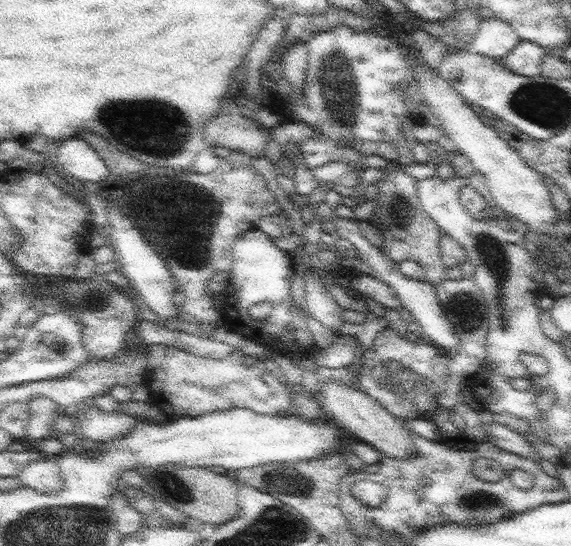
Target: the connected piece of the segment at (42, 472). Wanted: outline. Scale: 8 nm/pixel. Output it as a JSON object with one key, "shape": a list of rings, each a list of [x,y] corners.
{"shape":[[[46,455],[44,459],[38,459],[24,465],[18,473],[20,482],[31,492],[40,492],[44,494],[58,493],[62,491],[64,476],[60,472],[60,466],[56,457]]]}

